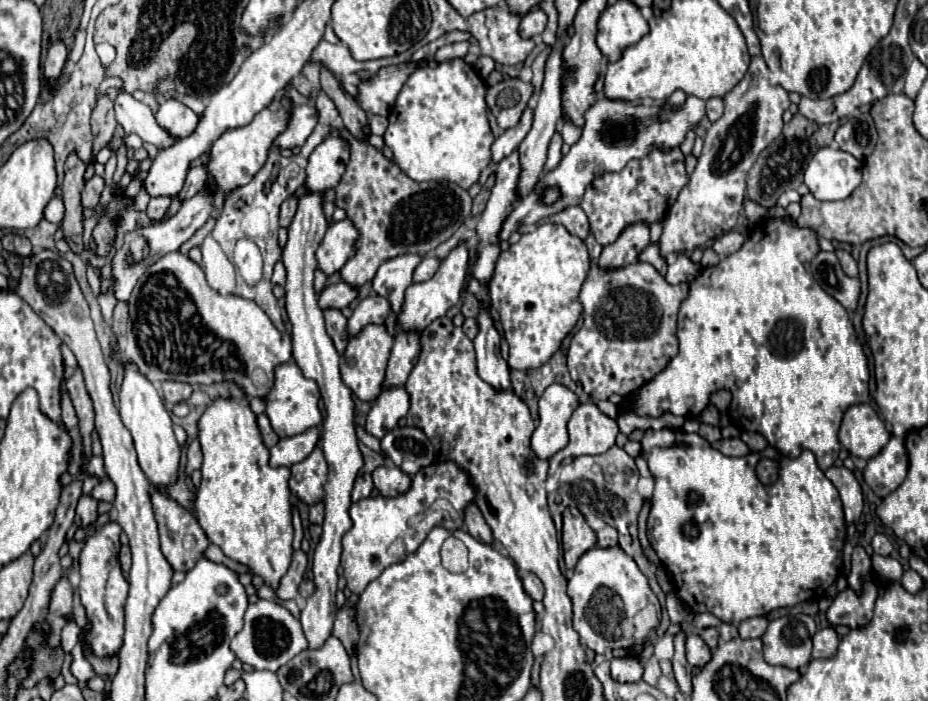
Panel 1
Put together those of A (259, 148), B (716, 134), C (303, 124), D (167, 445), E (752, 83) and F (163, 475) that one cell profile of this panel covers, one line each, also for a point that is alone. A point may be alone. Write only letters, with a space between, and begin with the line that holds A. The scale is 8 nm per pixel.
A
B E
C
D F

